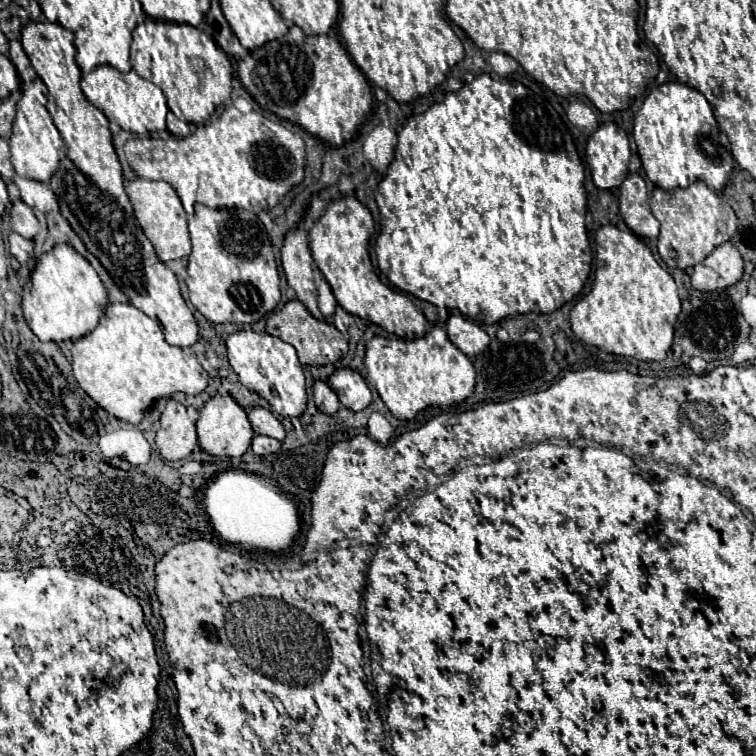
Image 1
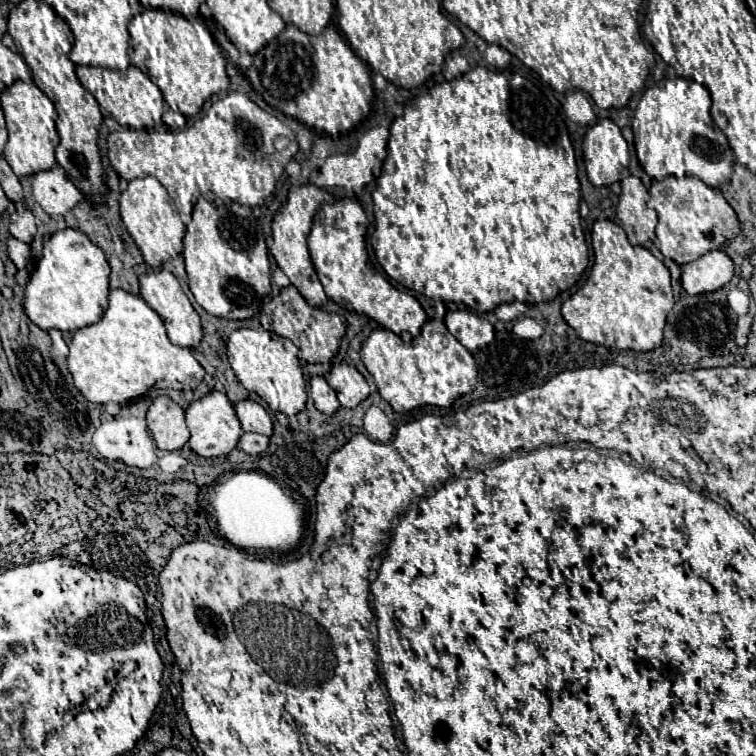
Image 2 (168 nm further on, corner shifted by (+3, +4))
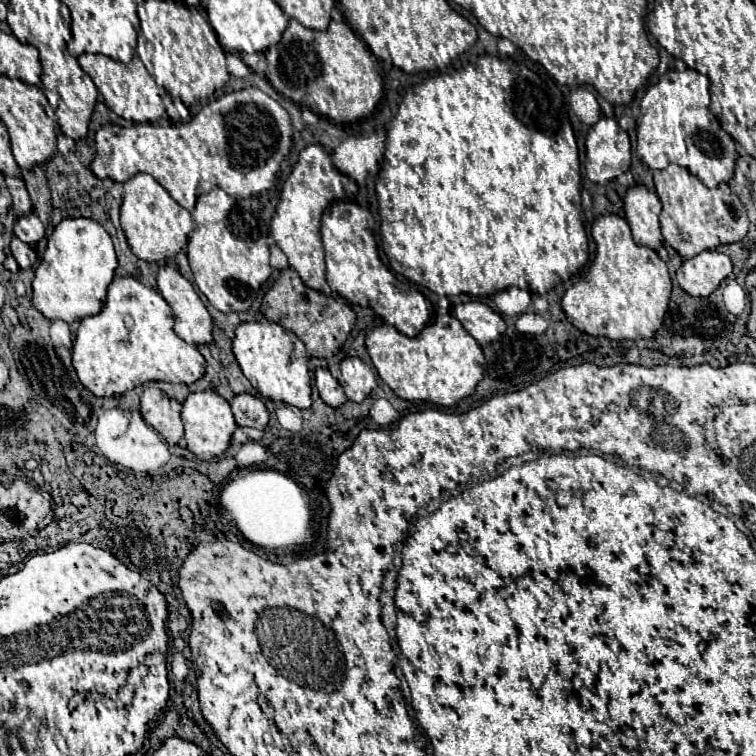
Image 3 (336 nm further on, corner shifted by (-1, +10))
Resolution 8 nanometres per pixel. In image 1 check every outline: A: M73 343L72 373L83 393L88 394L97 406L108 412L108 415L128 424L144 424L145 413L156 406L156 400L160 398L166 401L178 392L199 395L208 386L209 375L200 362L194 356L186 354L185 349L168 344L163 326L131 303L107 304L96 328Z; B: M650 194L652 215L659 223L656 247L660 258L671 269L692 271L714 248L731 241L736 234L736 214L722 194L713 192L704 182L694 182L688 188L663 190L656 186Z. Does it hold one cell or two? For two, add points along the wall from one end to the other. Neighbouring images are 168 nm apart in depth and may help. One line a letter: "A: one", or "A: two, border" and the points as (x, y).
A: one
B: one

